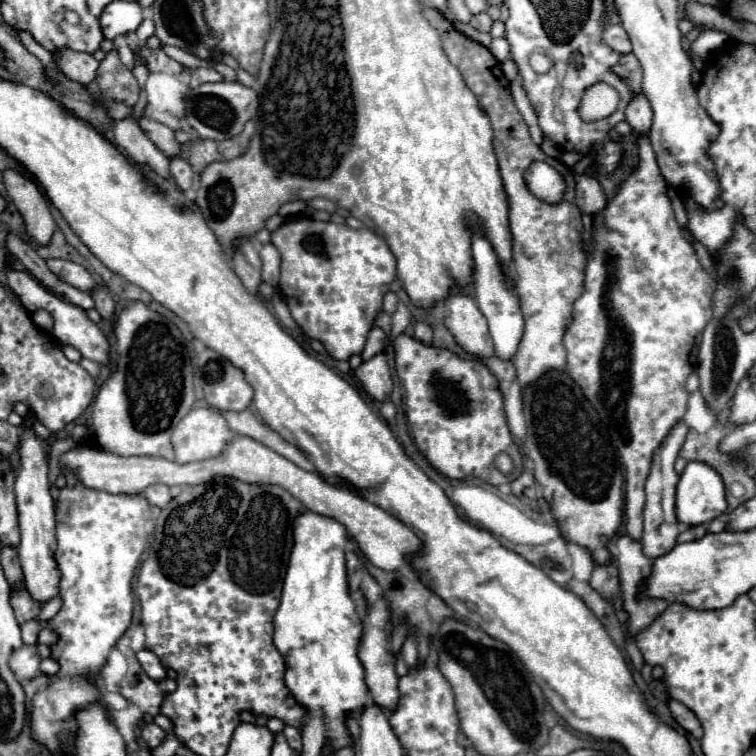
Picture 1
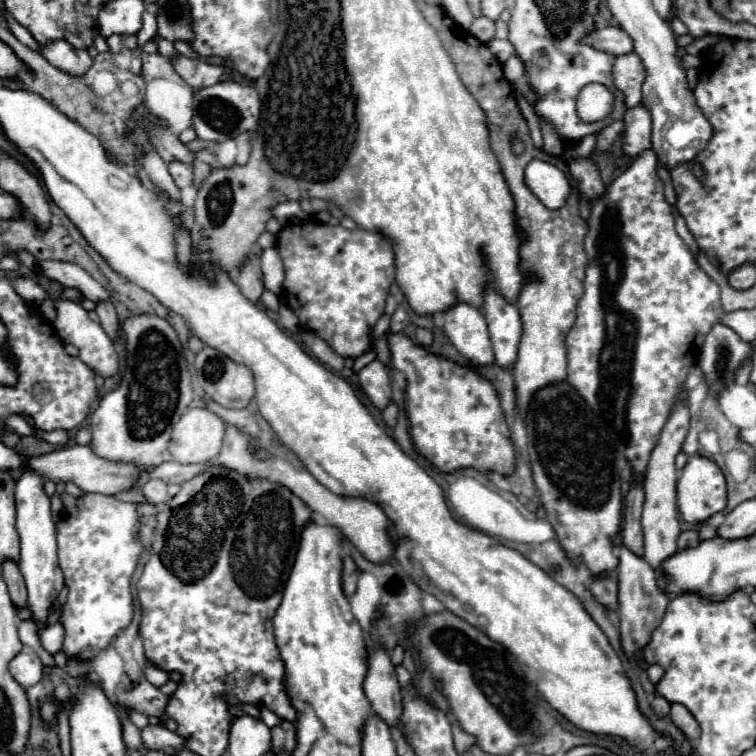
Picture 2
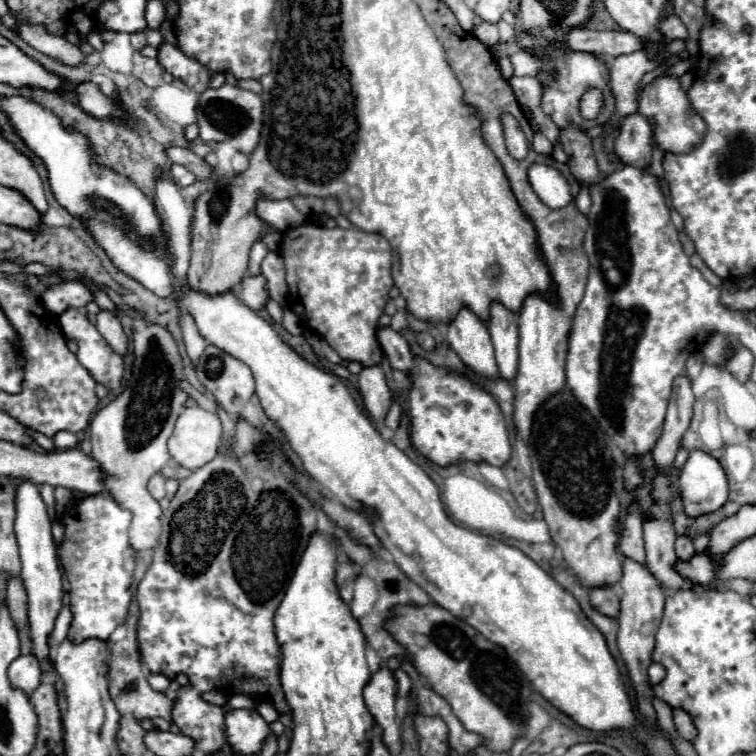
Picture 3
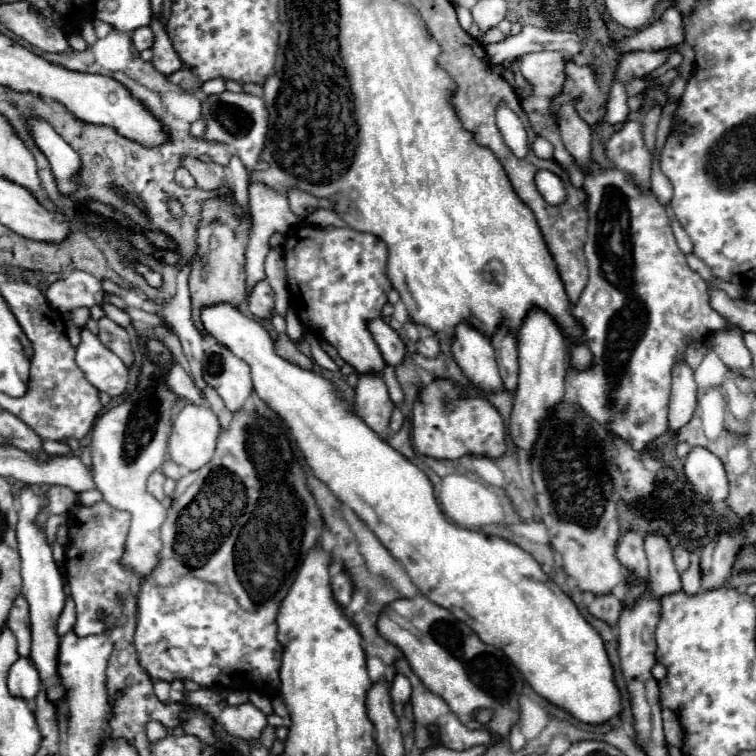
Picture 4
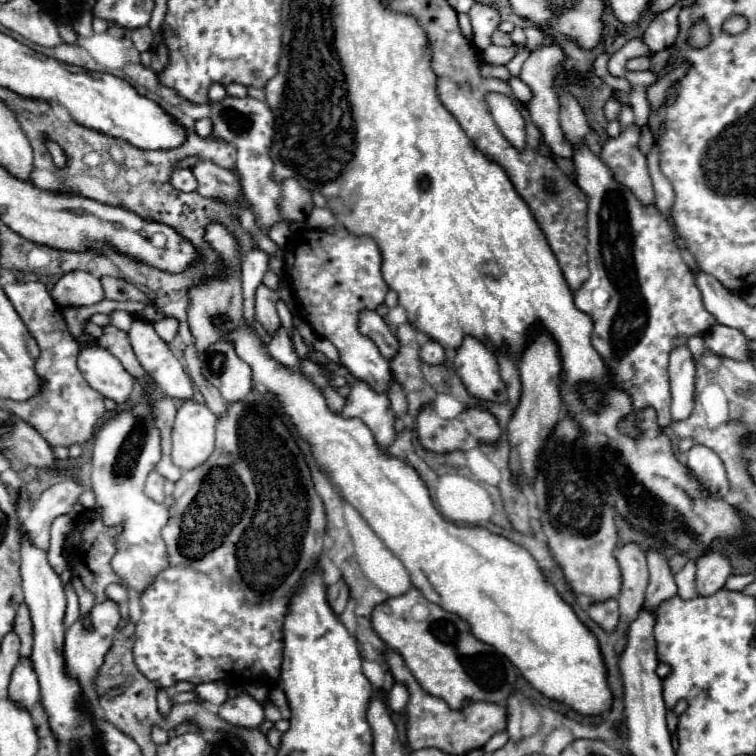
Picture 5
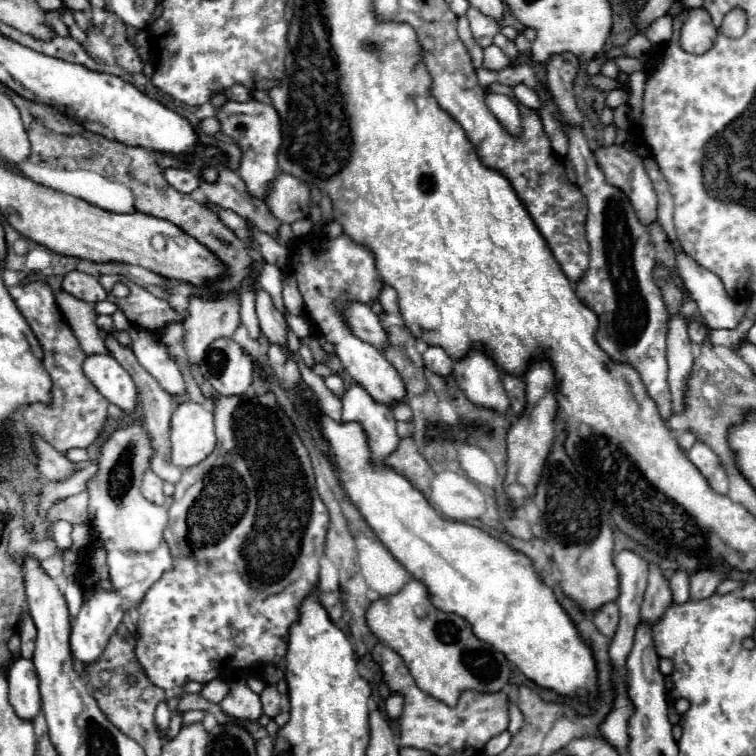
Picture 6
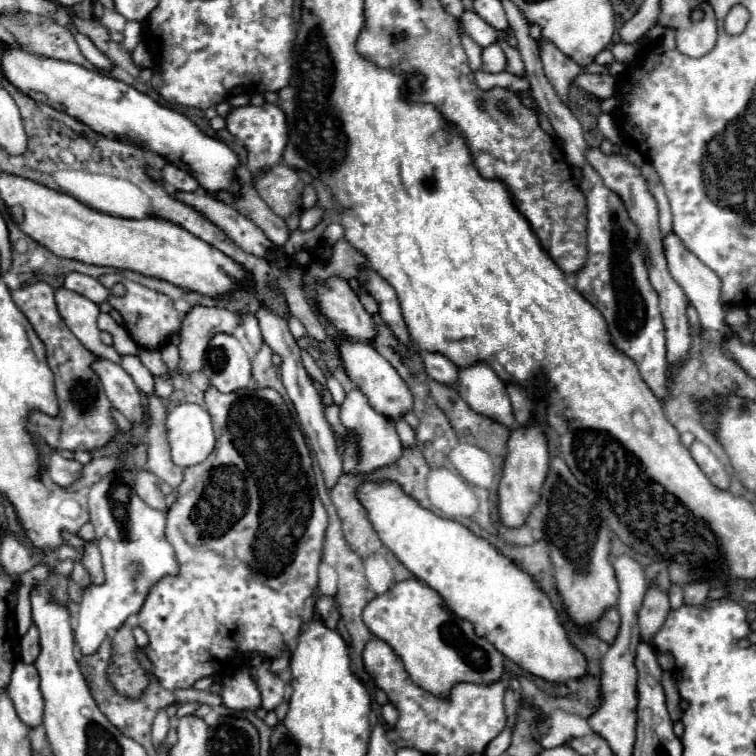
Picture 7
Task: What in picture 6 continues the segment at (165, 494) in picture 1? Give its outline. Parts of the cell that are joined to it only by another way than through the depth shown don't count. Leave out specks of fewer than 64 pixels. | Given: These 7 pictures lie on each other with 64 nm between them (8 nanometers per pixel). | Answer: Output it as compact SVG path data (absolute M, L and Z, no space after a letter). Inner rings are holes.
M148 470L144 474L144 480L142 480L142 494L146 500L154 502L154 504L164 504L164 492L162 492L162 486L164 486L164 480L160 480L152 470Z

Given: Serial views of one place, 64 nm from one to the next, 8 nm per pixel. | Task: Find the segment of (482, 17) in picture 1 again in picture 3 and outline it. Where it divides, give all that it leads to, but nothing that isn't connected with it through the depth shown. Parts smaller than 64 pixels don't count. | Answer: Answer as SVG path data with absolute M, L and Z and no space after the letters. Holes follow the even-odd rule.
M480 22L472 28L472 34L484 44L484 46L494 46L498 42L498 28L496 24L488 24L488 22Z

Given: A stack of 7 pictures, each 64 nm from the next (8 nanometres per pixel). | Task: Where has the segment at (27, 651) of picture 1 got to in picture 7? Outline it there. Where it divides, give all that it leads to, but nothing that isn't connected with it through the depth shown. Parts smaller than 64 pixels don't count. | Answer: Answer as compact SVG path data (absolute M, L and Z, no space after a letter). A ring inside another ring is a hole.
M18 660L12 670L12 680L8 684L8 696L16 708L18 718L30 726L36 728L42 722L42 694L40 694L40 678L34 668L34 664L24 664Z

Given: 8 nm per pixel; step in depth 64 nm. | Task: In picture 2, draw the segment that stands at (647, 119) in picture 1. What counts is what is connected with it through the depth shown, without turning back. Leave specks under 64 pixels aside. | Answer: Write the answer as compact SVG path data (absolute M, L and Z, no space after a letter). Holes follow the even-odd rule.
M644 104L628 108L624 114L624 152L630 156L638 156L646 148L650 148L652 134L652 118Z

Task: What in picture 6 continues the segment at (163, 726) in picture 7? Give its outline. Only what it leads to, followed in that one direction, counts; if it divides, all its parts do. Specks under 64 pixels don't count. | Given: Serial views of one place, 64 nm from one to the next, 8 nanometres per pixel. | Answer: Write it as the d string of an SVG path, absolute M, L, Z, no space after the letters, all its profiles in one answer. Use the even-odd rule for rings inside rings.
M160 702L158 708L156 708L156 726L158 726L160 732L164 732L168 728L170 718L172 718L172 712L170 712L168 704L166 702Z

